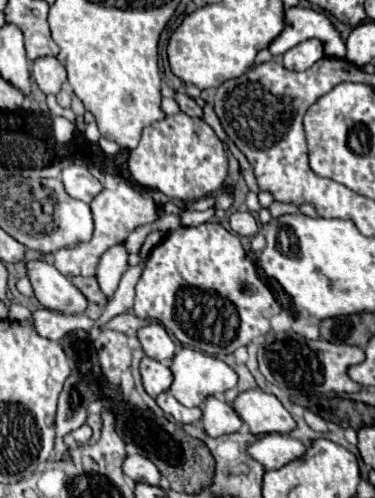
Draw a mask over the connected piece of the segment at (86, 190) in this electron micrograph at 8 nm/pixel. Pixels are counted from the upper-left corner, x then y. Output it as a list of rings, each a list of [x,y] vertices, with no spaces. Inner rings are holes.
[[[70,166],[62,172],[62,182],[64,182],[64,188],[66,192],[76,198],[76,200],[82,200],[86,204],[90,204],[94,200],[94,196],[98,196],[104,186],[98,178],[94,178],[88,168],[84,166]]]

